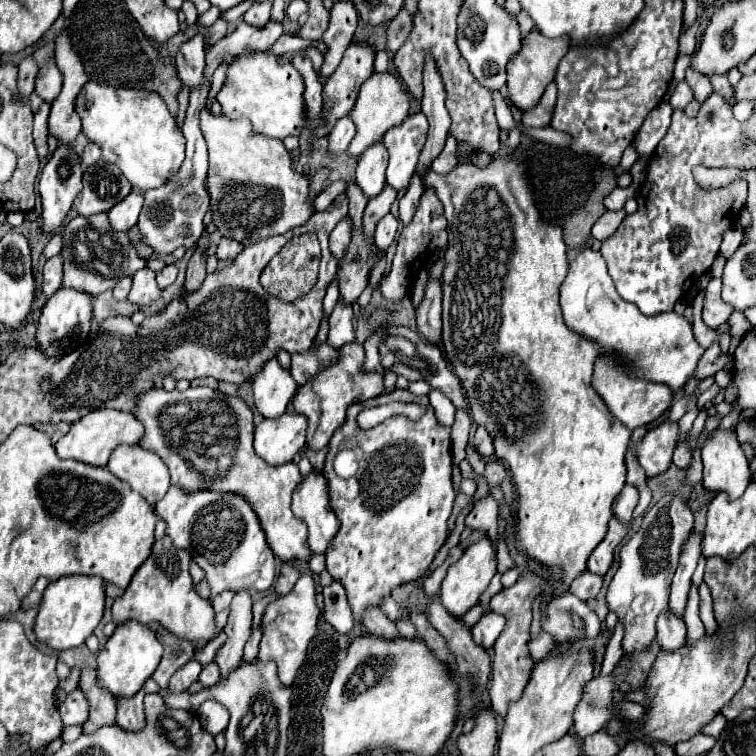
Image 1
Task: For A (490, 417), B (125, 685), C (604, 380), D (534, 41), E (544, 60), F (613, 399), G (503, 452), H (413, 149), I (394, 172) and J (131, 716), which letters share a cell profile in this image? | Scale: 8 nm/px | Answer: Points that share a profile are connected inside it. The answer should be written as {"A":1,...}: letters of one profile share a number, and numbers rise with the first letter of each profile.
{"A":1,"B":2,"C":3,"D":4,"E":4,"F":3,"G":1,"H":5,"I":5,"J":6}

